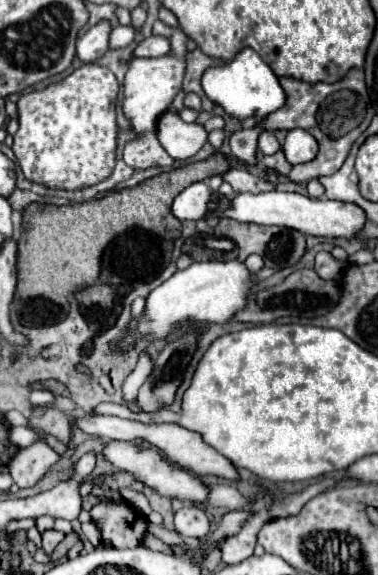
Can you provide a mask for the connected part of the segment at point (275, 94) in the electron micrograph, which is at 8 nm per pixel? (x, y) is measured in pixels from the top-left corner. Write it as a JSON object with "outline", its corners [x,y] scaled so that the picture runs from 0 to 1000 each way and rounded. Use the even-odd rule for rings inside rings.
{"outline":[[[643,83],[638,90],[627,90],[611,104],[601,104],[585,115],[548,118],[532,132],[532,150],[537,150],[542,167],[563,181],[585,184],[606,202],[632,205],[632,209],[659,205],[659,202],[696,205],[717,198],[722,191],[738,191],[754,181],[754,160],[743,157],[733,132],[696,108],[696,101],[664,83]]]}

